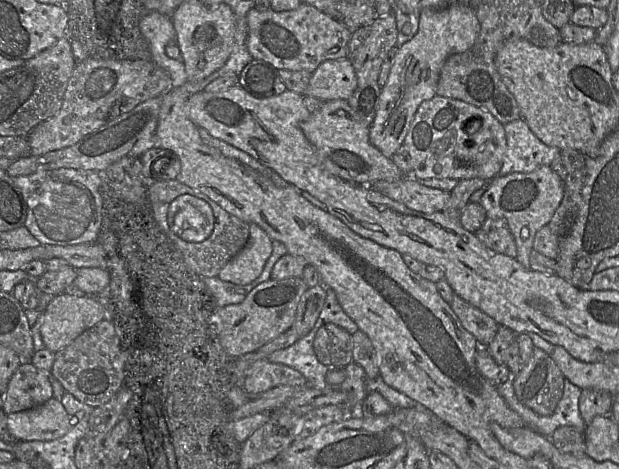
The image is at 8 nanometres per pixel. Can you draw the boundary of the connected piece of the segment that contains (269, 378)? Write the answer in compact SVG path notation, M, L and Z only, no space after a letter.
M268 359L251 363L244 379L247 394L261 394L278 386L310 387L304 376L297 370Z

